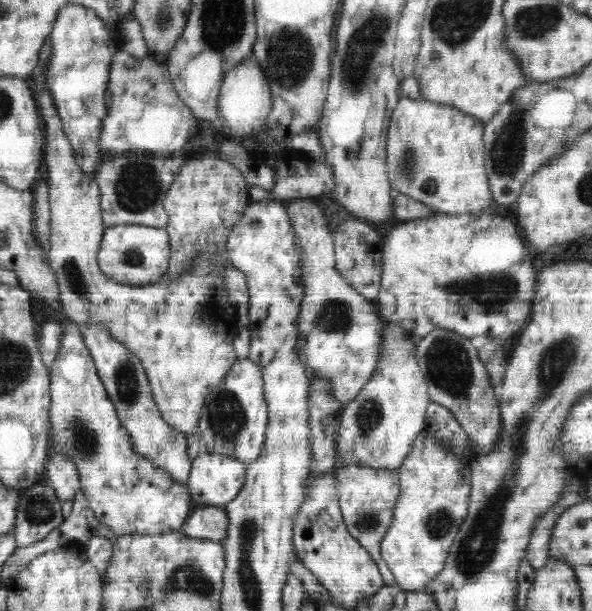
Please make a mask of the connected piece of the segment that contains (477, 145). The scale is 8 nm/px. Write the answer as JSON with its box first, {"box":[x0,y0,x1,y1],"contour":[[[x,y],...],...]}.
{"box":[386,97,493,213],"contour":[[[401,97],[391,113],[386,140],[386,168],[392,190],[433,209],[435,213],[485,212],[493,206],[485,169],[484,125],[448,106]]]}

